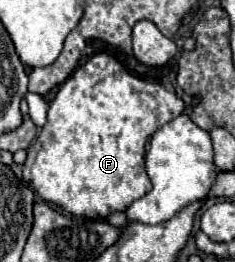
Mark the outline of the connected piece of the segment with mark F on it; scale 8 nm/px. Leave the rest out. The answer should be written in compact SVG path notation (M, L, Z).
M107 52L95 54L61 84L59 92L51 100L47 122L27 150L23 180L29 182L45 202L57 204L73 216L101 220L113 212L123 212L131 202L151 190L151 182L145 172L147 138L157 128L177 118L181 110L183 102L175 92L169 92L157 82L147 82L129 74L121 62Z

